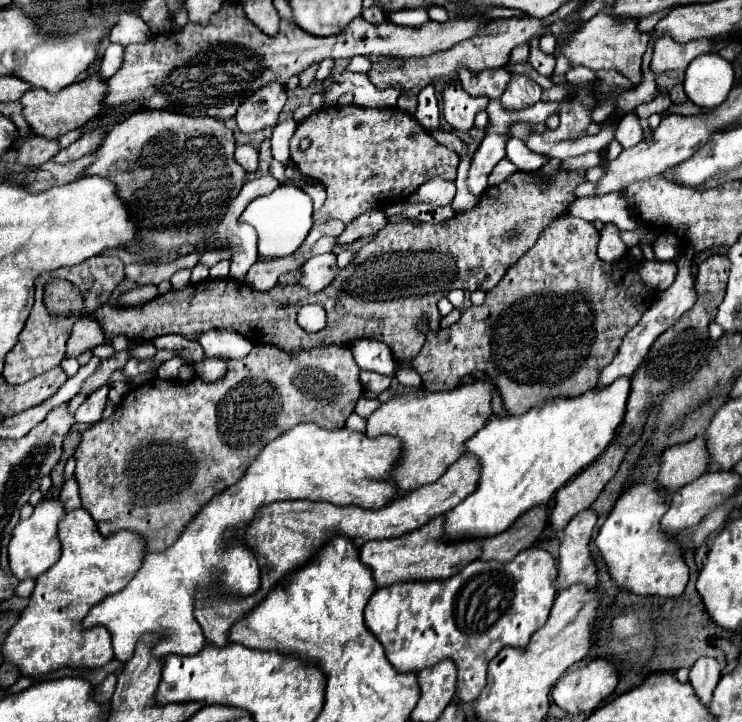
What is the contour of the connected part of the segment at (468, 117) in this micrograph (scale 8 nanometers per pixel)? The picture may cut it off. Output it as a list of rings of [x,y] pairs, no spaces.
[[[451,84],[451,88],[445,88],[443,92],[443,116],[449,126],[461,134],[473,128],[475,116],[485,110],[487,104],[489,98],[469,96],[465,90],[461,90],[461,84]]]

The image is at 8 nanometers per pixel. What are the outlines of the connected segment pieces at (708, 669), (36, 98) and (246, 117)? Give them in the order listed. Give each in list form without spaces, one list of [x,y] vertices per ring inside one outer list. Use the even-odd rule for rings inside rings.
[[[699,658],[691,672],[689,672],[689,682],[693,684],[695,688],[695,694],[701,698],[701,702],[705,706],[711,704],[711,698],[713,698],[713,690],[717,688],[717,682],[721,678],[721,664],[715,660],[715,658]]]
[[[89,76],[79,84],[75,82],[67,88],[63,88],[63,92],[57,92],[57,94],[49,94],[47,90],[41,90],[41,88],[31,88],[21,98],[23,118],[27,120],[33,134],[55,140],[61,134],[75,130],[75,128],[81,128],[85,122],[95,118],[103,108],[101,100],[103,100],[105,90],[107,90],[105,82],[101,82],[101,78],[97,78],[97,76]]]
[[[267,84],[267,88],[259,88],[259,92],[253,92],[235,114],[239,130],[249,134],[267,126],[275,126],[285,100],[287,92],[281,84]]]

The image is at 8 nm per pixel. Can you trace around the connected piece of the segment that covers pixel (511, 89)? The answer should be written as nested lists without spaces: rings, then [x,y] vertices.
[[[513,74],[501,100],[501,106],[507,110],[525,110],[541,100],[541,86],[527,74]]]

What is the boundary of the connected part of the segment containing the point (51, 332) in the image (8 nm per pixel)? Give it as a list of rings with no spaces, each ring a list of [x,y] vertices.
[[[39,280],[35,284],[35,306],[31,310],[31,316],[29,316],[21,336],[19,336],[19,342],[5,358],[3,378],[9,384],[23,384],[23,382],[51,370],[53,366],[59,366],[61,360],[65,358],[65,342],[71,334],[71,326],[75,324],[75,320],[77,318],[55,318],[45,310],[45,306],[43,306],[43,280]]]

